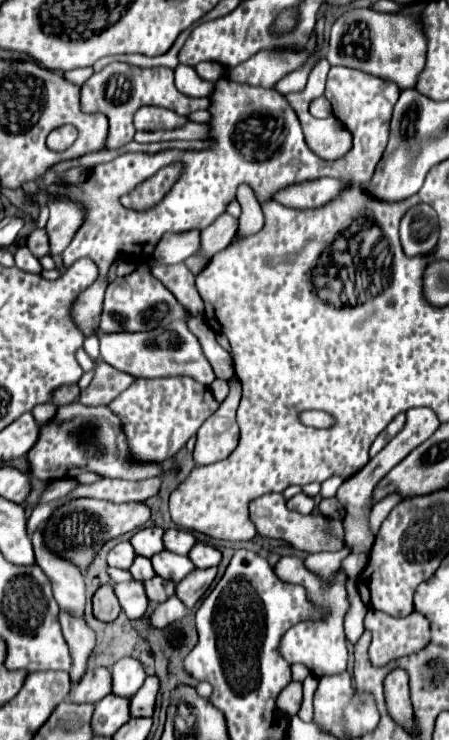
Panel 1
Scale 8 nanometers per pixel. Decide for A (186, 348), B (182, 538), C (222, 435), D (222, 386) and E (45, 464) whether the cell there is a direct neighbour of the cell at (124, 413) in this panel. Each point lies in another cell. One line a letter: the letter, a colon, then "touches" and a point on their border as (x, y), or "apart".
A: touches (175, 375)
B: apart
C: touches (206, 419)
D: touches (213, 395)
E: touches (126, 441)

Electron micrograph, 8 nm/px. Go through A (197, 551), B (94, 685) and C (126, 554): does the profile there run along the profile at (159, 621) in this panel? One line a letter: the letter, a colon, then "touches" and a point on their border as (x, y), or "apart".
A: apart
B: apart
C: apart

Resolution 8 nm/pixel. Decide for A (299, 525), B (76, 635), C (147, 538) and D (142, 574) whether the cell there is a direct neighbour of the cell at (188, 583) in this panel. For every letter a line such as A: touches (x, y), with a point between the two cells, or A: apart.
A: apart
B: apart
C: apart
D: apart

